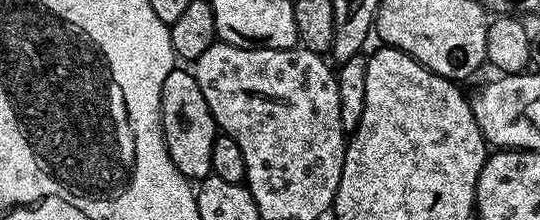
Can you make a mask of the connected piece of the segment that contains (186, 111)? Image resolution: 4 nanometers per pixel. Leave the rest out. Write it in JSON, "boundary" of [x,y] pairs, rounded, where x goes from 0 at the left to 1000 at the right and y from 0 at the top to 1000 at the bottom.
{"boundary":[[[326,300],[319,309],[313,355],[306,355],[306,391],[298,391],[298,500],[294,536],[302,550],[302,623],[313,682],[313,718],[320,718],[320,755],[337,800],[356,827],[367,827],[393,795],[394,645],[402,614],[402,568],[387,500],[387,464],[380,464],[380,427],[372,427],[372,391],[365,391],[359,323]]]}

